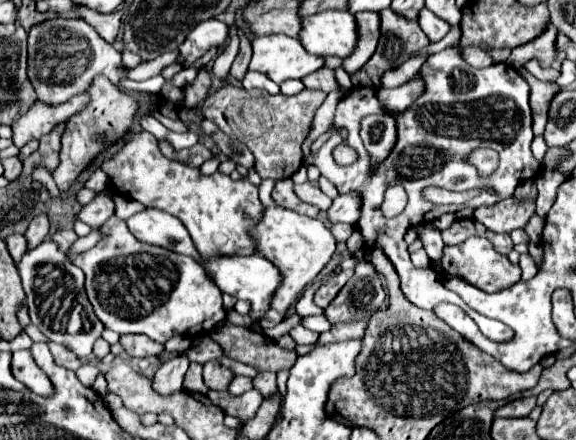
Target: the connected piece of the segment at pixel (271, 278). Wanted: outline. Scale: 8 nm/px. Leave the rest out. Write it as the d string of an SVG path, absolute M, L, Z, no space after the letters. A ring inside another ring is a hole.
M250 255L250 257L214 257L214 261L206 261L208 265L208 273L212 275L212 281L224 291L230 293L236 299L248 301L250 303L250 319L252 319L252 329L258 329L258 321L262 319L262 315L270 309L272 297L278 291L278 287L282 285L282 275L278 271L278 267L270 265L270 261L266 257L260 255Z

